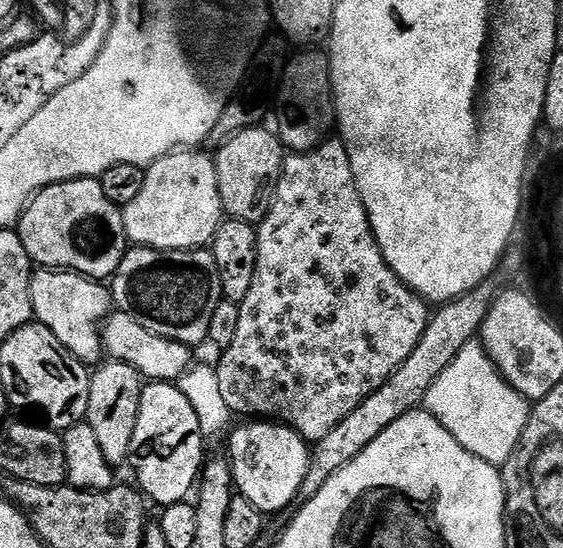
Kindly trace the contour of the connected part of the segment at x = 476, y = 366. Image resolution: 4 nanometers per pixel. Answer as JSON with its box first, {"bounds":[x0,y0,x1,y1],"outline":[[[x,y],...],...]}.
{"bounds":[423,342,530,466],"outline":[[[470,342],[461,347],[447,370],[435,378],[423,405],[424,411],[432,414],[466,450],[483,458],[488,464],[498,466],[511,458],[511,450],[515,450],[515,442],[519,442],[519,434],[523,434],[523,426],[527,426],[530,407],[530,401],[522,398],[501,377],[501,372],[493,365],[493,359],[486,354],[485,347],[480,342]]]}

